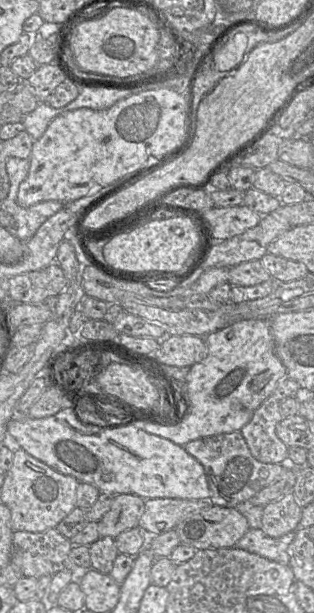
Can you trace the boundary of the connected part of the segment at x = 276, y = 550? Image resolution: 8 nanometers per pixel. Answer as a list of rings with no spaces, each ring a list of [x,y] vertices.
[[[249,528],[244,536],[235,544],[235,548],[257,554],[283,565],[289,565],[287,549],[294,540],[295,535],[296,532],[293,531],[279,538],[272,538],[267,536],[261,528]]]

